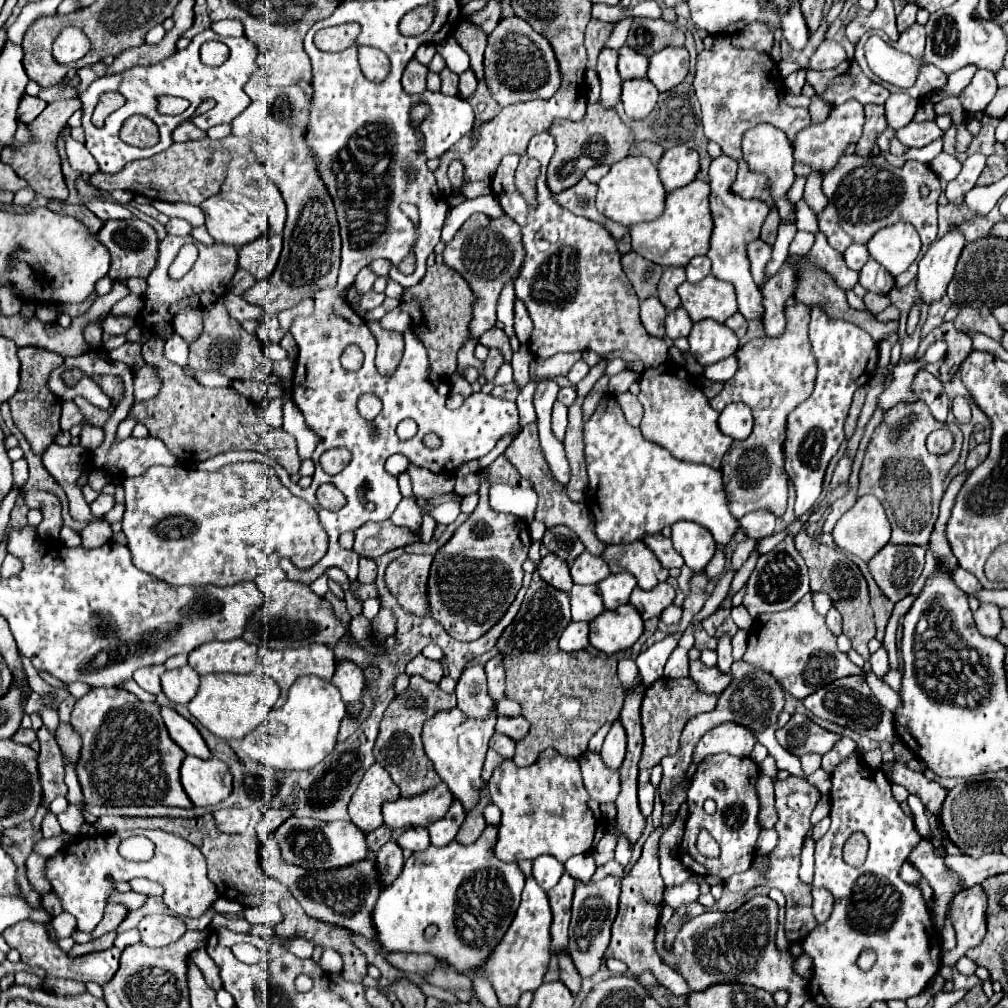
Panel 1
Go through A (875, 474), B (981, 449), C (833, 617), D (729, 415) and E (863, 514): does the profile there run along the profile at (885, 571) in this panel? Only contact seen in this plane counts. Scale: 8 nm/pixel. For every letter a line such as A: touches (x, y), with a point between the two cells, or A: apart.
A: touches (907, 543)
B: apart
C: apart
D: apart
E: touches (877, 551)

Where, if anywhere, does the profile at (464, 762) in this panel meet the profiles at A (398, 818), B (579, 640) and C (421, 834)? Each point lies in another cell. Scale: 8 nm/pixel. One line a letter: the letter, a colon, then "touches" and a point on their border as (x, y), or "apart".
A: touches (448, 788)
B: apart
C: apart

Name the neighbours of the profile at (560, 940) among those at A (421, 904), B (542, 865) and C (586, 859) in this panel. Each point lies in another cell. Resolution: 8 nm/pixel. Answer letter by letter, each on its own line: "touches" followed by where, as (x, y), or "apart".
A: apart
B: touches (557, 882)
C: touches (570, 875)

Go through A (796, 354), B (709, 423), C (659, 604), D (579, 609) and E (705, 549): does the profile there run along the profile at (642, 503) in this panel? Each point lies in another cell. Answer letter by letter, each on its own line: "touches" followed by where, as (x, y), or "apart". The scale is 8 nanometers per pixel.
A: touches (728, 496)
B: touches (673, 454)
C: apart
D: apart
E: touches (699, 524)

